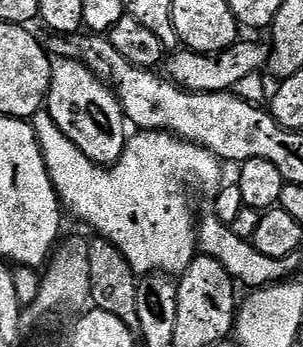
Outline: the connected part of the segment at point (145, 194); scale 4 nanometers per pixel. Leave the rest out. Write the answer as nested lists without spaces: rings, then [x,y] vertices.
[[[41,111],[31,118],[30,124],[36,131],[36,138],[52,180],[56,194],[60,197],[61,206],[68,209],[80,221],[85,221],[96,233],[104,238],[120,252],[137,275],[146,273],[167,273],[179,275],[190,267],[190,263],[198,255],[196,247],[197,218],[192,218],[192,201],[188,198],[188,189],[192,193],[215,194],[221,188],[220,158],[214,156],[201,145],[193,145],[191,141],[181,141],[171,133],[159,131],[140,131],[129,136],[124,147],[124,154],[116,164],[107,167],[95,165],[50,119],[46,111]]]

